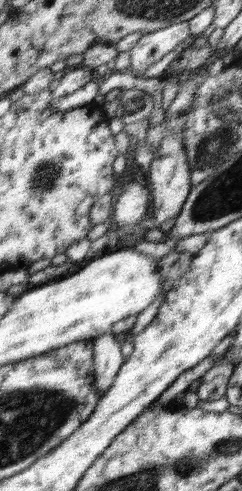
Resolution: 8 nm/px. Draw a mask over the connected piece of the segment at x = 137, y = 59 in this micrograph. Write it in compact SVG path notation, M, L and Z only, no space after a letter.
M188 22L177 23L143 34L140 41L128 53L130 55L130 69L139 73L145 72L148 67L158 63L164 55L174 51L180 43L184 43L190 35Z

